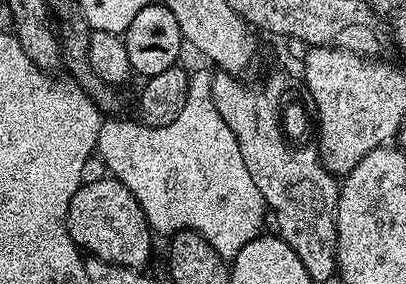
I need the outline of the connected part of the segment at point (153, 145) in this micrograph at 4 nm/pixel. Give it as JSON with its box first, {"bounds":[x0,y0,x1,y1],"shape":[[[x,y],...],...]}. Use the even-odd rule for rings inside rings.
{"bounds":[96,70,268,260],"shape":[[[194,70],[189,77],[187,102],[180,110],[180,114],[176,116],[176,120],[170,124],[164,124],[162,127],[150,127],[143,125],[138,120],[129,122],[128,119],[122,118],[123,116],[107,117],[100,128],[96,154],[97,157],[104,160],[107,171],[131,190],[132,196],[139,202],[140,208],[143,209],[144,216],[147,217],[147,222],[155,235],[166,234],[165,236],[173,236],[180,230],[198,230],[200,236],[204,236],[204,240],[208,240],[208,244],[212,244],[212,248],[216,248],[216,252],[220,257],[232,260],[238,255],[240,248],[244,248],[244,244],[248,244],[253,238],[259,237],[263,233],[262,221],[265,218],[267,221],[268,218],[266,201],[260,196],[260,188],[256,188],[252,175],[248,172],[248,164],[244,164],[244,156],[240,156],[240,144],[236,144],[236,136],[232,132],[232,128],[228,128],[228,124],[224,124],[220,112],[216,110],[216,104],[210,98],[212,96],[211,71],[198,70],[195,72]]]}

